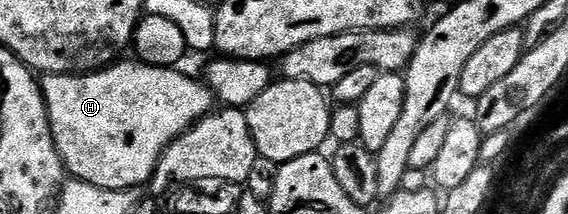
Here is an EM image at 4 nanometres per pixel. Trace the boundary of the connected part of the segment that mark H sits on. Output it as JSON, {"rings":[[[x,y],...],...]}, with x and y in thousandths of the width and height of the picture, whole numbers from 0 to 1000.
{"rings":[[[231,280],[165,341],[93,341],[76,364],[92,645],[114,794],[136,846],[181,883],[259,869],[289,692],[375,523],[373,421],[357,374],[343,379],[310,313],[287,322]]]}

